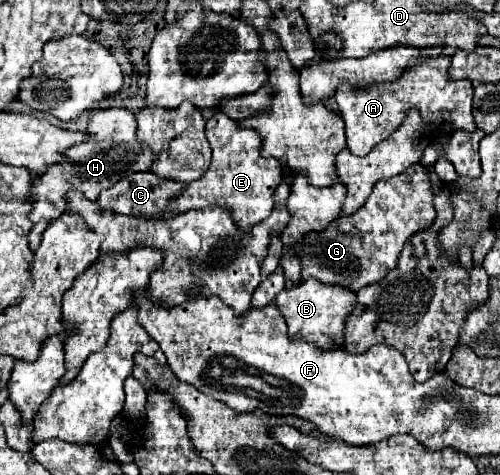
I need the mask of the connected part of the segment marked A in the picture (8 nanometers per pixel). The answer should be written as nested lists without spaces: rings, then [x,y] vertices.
[[[450,56],[418,58],[414,66],[406,68],[406,72],[402,72],[402,76],[398,76],[392,82],[376,82],[368,86],[352,86],[348,82],[342,82],[334,96],[346,124],[348,150],[356,156],[366,156],[378,142],[386,140],[398,128],[404,112],[410,106],[416,106],[426,122],[448,122],[454,130],[474,130],[476,124],[472,118],[472,82],[450,82],[446,78],[450,60]]]

